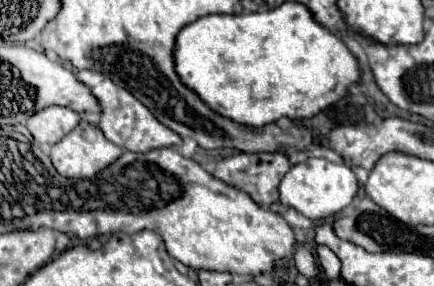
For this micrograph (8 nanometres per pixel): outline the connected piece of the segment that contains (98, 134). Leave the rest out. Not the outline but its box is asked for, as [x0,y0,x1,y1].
[50,122,122,178]

